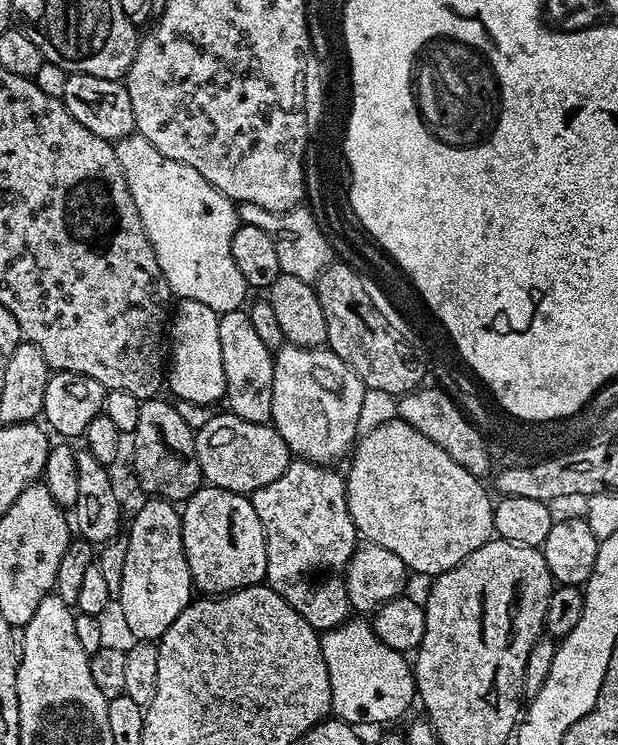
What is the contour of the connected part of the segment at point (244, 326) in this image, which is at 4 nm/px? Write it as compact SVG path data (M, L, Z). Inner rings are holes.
M247 311L226 312L218 322L218 342L222 345L222 370L226 370L226 404L246 422L266 424L271 421L270 398L274 394L273 349L262 342L250 322Z

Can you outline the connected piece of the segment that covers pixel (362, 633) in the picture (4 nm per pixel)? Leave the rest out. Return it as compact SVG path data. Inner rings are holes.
M350 618L321 633L320 649L330 677L331 713L337 719L353 726L384 724L398 719L415 703L416 679L409 659L386 646L367 619Z

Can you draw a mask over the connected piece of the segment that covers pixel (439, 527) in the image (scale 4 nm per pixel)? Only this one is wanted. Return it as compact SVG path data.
M399 418L388 420L366 432L354 445L350 456L352 465L346 471L346 483L350 518L357 533L367 543L386 546L386 550L398 554L409 573L421 572L427 578L435 578L441 572L458 566L458 562L493 539L493 497L488 497L478 477L458 466L458 462L454 462L454 458L450 458L442 446L430 442L426 434L418 434L414 426Z

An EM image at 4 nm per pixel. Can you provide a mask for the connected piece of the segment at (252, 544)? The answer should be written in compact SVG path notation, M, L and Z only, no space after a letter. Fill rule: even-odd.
M202 486L182 508L182 542L195 591L215 598L266 580L266 538L245 493Z

